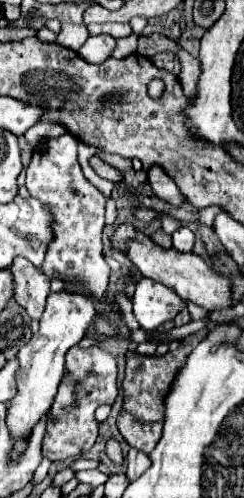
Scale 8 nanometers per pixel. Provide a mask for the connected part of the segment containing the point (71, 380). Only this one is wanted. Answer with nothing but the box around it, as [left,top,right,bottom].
[43,347,117,461]

